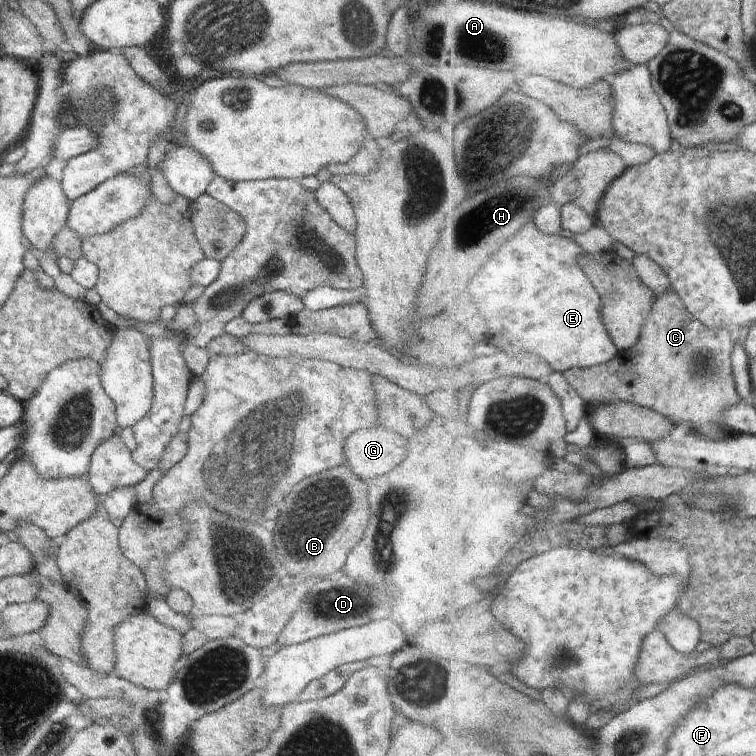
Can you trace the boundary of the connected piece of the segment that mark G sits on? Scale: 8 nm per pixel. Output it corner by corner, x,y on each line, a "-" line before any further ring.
358,430
344,442
348,466
364,480
392,472
406,458
406,440
390,430

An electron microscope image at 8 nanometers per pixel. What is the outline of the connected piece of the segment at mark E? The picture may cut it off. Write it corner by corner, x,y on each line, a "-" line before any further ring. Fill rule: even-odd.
532,219
522,228
522,232
520,232
516,238
510,240
510,244
506,244
506,248
502,248
502,250
490,260
490,264
488,264
486,268
480,270
480,276
476,276
476,280
472,282
472,292
474,292
474,296
478,298
484,316
492,322
492,334
494,334
494,340
492,340
492,342
494,342
496,346
500,346
500,350
508,350
508,352
514,352
514,354
516,354
516,352
536,352
536,354
544,356
544,358
552,364
551,367
554,368
554,370
564,370
564,372
567,371
568,368
579,369
586,366
594,367
618,359
616,356
622,352
618,352
617,344
603,321
603,304
602,298
600,298
600,292
596,290
596,285
593,280
586,275
586,272
580,267
580,262
578,262
580,254
584,253
586,253
585,248
581,248
578,241
574,240
570,235
554,236
546,234
538,228
535,219

